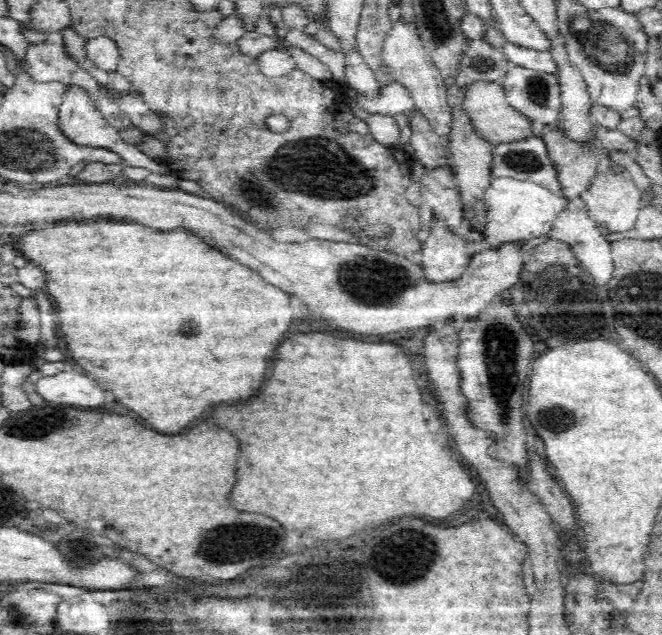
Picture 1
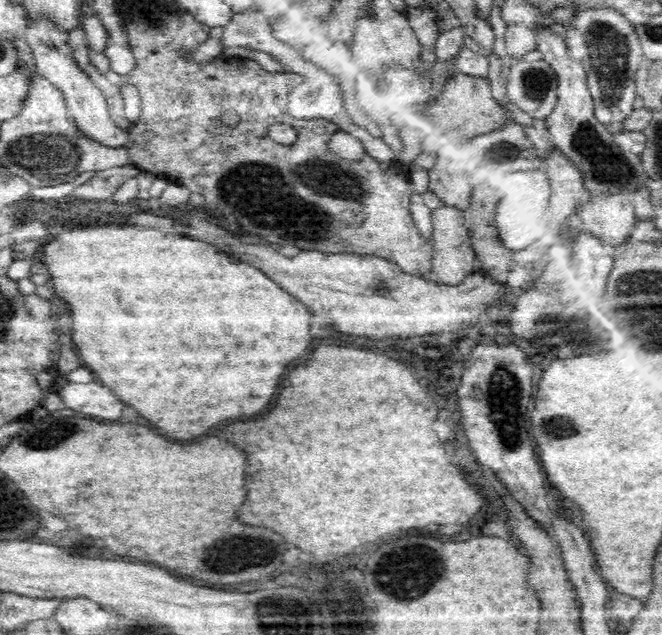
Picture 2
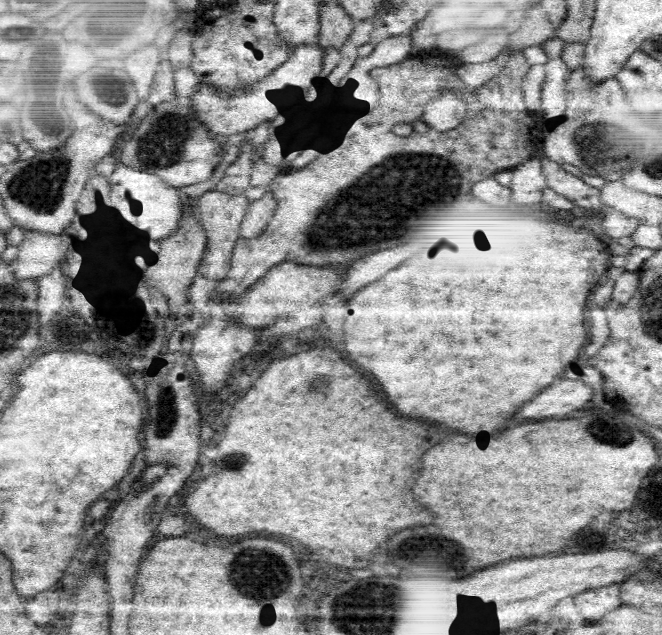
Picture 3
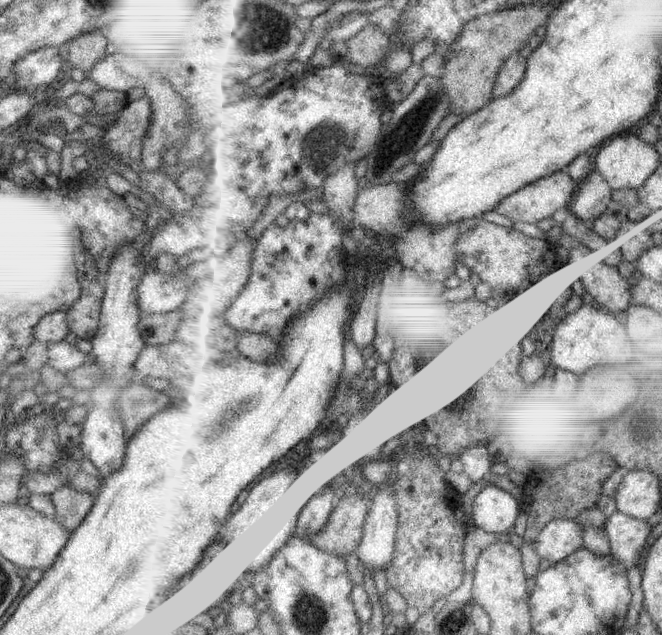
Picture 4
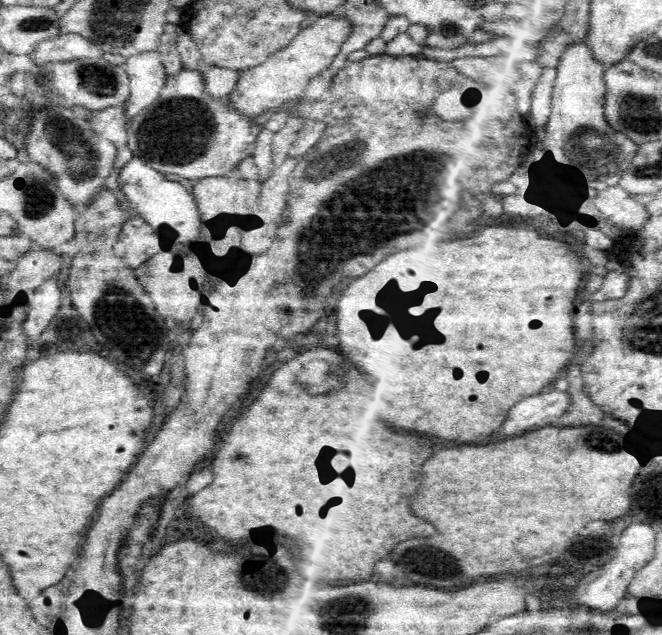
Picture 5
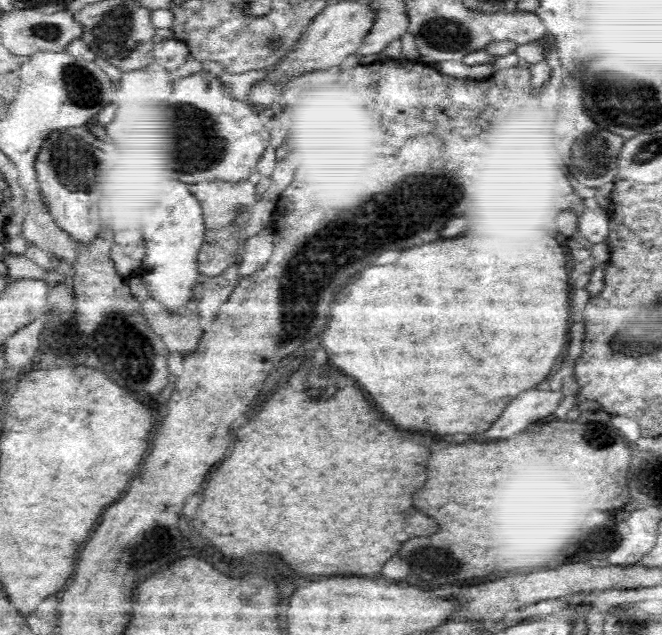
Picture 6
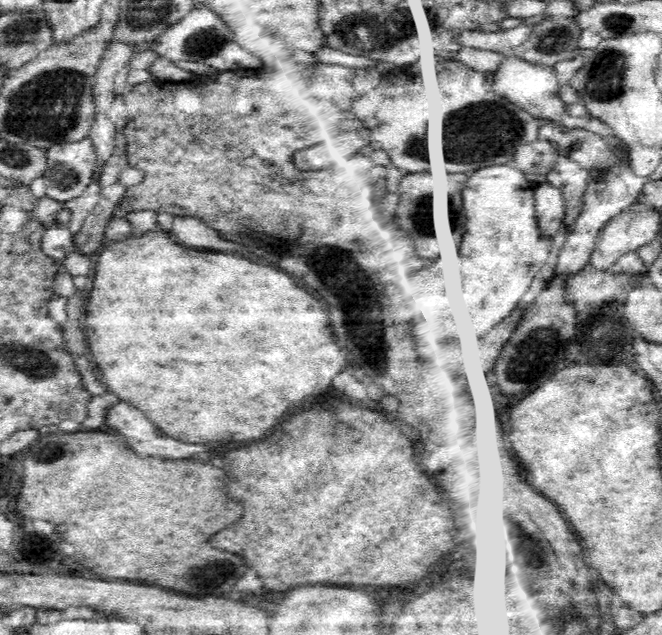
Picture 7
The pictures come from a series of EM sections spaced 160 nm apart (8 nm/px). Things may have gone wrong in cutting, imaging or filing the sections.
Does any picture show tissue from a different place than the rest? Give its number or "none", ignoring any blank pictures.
4

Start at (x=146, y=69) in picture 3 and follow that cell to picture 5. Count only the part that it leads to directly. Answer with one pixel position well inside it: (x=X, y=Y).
(x=145, y=73)

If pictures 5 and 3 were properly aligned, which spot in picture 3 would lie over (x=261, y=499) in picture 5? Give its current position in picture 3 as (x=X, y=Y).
(x=258, y=506)

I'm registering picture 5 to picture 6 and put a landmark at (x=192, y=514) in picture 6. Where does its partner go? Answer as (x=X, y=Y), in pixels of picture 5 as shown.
(x=195, y=507)

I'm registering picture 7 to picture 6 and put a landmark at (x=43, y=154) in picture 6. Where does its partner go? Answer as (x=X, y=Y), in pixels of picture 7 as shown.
(x=631, y=144)

